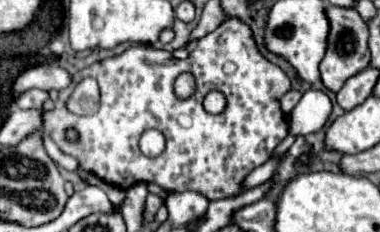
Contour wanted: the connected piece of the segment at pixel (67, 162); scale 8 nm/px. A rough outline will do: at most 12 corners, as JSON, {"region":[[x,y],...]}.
{"region":[[46,139],[46,149],[58,165],[76,171],[78,161],[64,155],[50,139]]}

